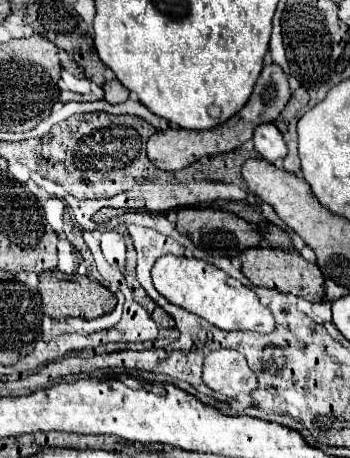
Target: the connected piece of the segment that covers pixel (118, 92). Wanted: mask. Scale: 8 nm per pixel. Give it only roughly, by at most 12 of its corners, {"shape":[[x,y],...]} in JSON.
{"shape":[[117,78],[107,80],[105,100],[121,104],[129,98],[129,90]]}

